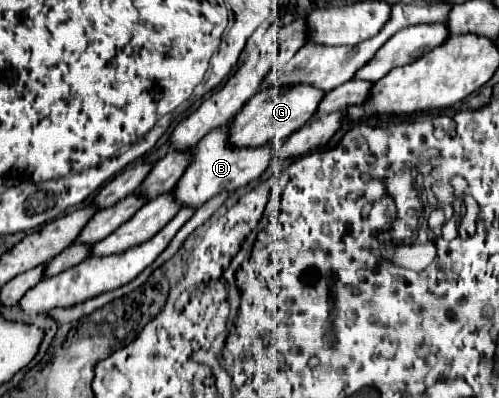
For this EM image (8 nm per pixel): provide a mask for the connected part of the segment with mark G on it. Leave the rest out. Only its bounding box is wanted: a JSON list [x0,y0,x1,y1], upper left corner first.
[230,86,326,146]

